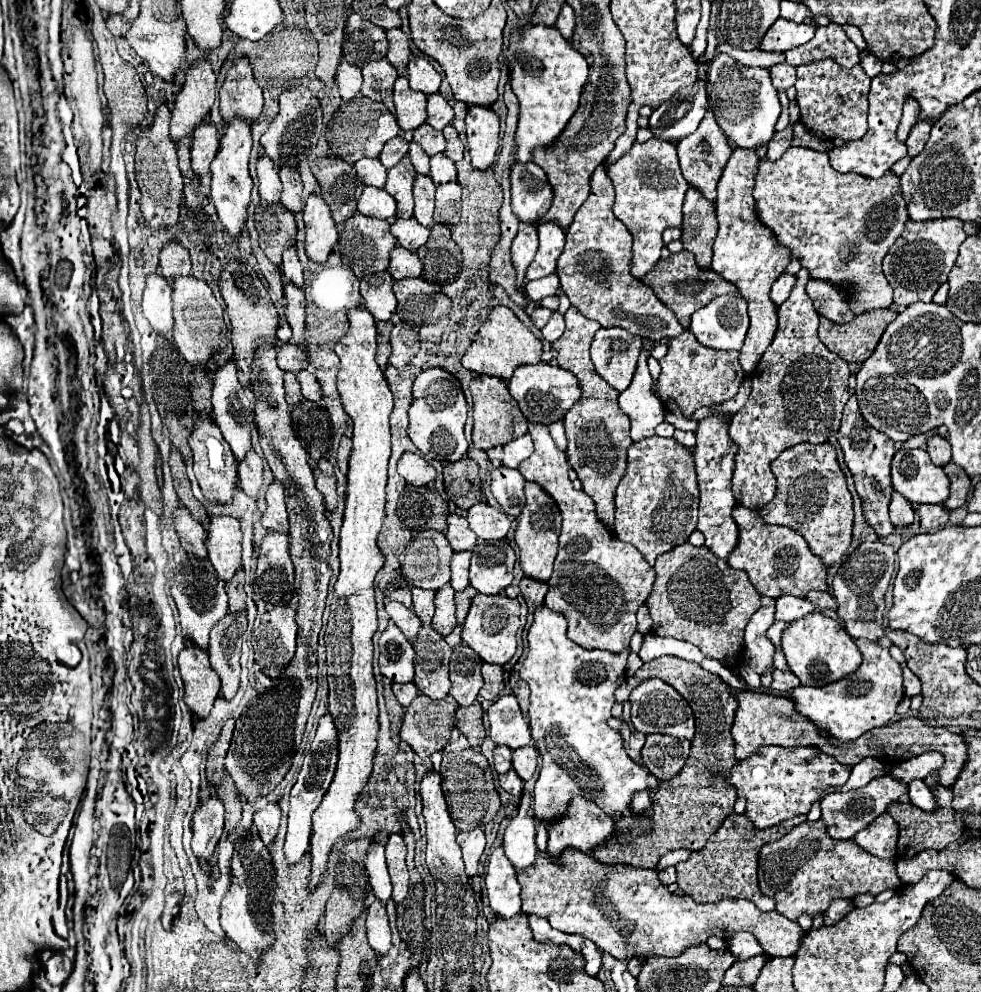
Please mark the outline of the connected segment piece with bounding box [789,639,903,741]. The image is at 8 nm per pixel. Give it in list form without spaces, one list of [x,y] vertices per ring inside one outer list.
[[[857,639],[855,643],[863,651],[863,663],[855,673],[825,687],[799,685],[793,693],[789,693],[801,715],[817,723],[817,727],[829,731],[839,741],[853,741],[873,727],[887,725],[895,715],[895,707],[903,699],[901,665],[889,655],[889,649],[881,649],[867,639]]]

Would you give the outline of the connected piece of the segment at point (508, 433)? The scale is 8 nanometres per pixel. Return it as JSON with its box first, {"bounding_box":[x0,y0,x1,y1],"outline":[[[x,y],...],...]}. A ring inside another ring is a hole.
{"bounding_box":[469,375,527,449],"outline":[[[479,375],[477,379],[471,381],[469,389],[473,395],[473,419],[475,419],[473,445],[477,449],[491,449],[497,445],[505,445],[515,437],[521,437],[527,433],[527,419],[519,411],[515,399],[509,395],[507,383],[503,379]]]}

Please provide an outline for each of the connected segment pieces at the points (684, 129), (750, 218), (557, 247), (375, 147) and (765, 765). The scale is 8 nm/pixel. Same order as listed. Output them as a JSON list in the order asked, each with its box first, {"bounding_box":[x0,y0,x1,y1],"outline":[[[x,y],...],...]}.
[{"bounding_box":[649,83,707,141],"outline":[[[695,83],[677,91],[667,103],[653,109],[649,117],[649,129],[653,137],[663,141],[683,139],[691,135],[707,111],[707,91]]]},{"bounding_box":[711,147,791,373],"outline":[[[735,147],[731,153],[731,159],[723,167],[723,175],[717,183],[717,221],[719,221],[719,233],[713,245],[713,261],[711,267],[719,271],[719,275],[731,283],[735,283],[741,289],[741,295],[745,297],[749,305],[749,331],[745,337],[745,343],[741,347],[741,365],[745,373],[751,373],[755,365],[759,363],[765,349],[771,345],[773,335],[777,331],[777,307],[771,303],[771,285],[773,281],[785,271],[785,267],[791,261],[791,255],[775,243],[775,235],[759,223],[759,217],[755,215],[755,199],[751,195],[755,175],[759,169],[759,155],[755,149],[743,149]]]},{"bounding_box":[525,223,565,279],"outline":[[[541,223],[537,231],[539,231],[539,249],[525,273],[527,279],[541,279],[555,273],[555,263],[565,247],[565,229],[559,227],[557,223]]]},{"bounding_box":[327,93,399,163],"outline":[[[361,93],[351,99],[343,101],[333,119],[329,121],[329,131],[327,131],[327,143],[331,147],[331,153],[347,163],[357,163],[363,157],[379,157],[383,145],[393,139],[399,133],[397,119],[393,113],[389,113],[383,103],[371,101],[363,97]]]},{"bounding_box":[715,747,851,829],"outline":[[[759,747],[751,759],[743,759],[733,765],[727,777],[717,775],[715,779],[725,779],[737,789],[739,797],[747,799],[745,815],[757,829],[773,827],[785,819],[807,815],[813,801],[819,801],[823,791],[829,787],[841,787],[847,783],[851,767],[835,763],[831,755],[815,751],[815,747]]]}]

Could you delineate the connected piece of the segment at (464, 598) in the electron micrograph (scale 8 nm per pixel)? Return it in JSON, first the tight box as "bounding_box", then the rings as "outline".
{"bounding_box":[455,587,477,625],"outline":[[[467,587],[465,591],[461,591],[461,593],[457,593],[455,595],[455,605],[457,605],[457,621],[459,621],[459,625],[465,621],[465,617],[467,617],[467,613],[469,613],[469,609],[471,609],[471,601],[473,601],[473,597],[477,595],[477,591],[475,591],[475,587]]]}

